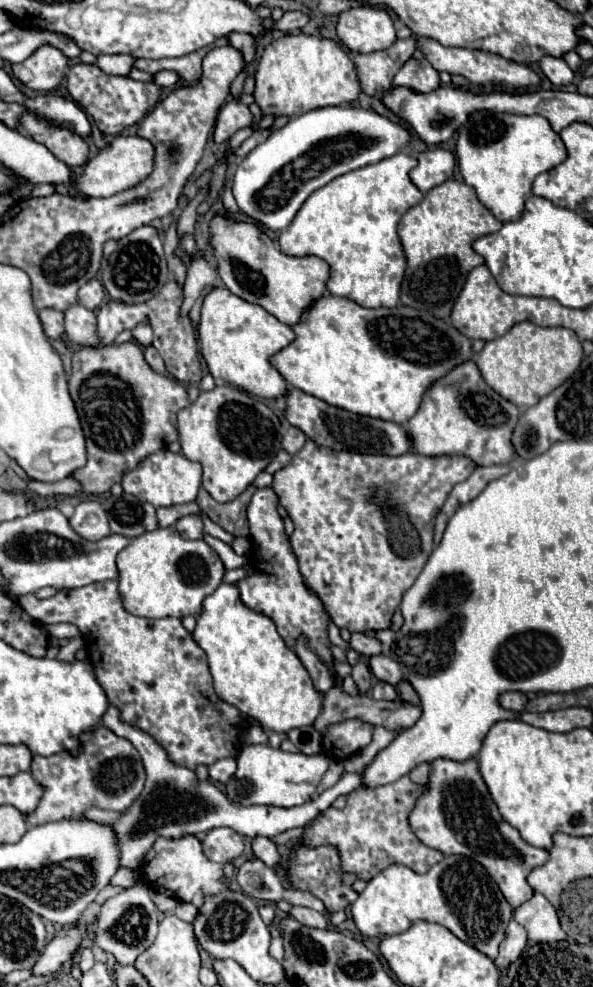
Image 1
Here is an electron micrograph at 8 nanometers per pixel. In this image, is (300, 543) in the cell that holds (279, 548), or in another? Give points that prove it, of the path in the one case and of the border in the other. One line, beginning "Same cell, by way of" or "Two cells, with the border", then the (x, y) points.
Two cells, with the border (289, 538), (290, 548), (293, 550), (294, 556), (298, 561), (300, 574), (304, 577), (307, 587), (318, 595)

